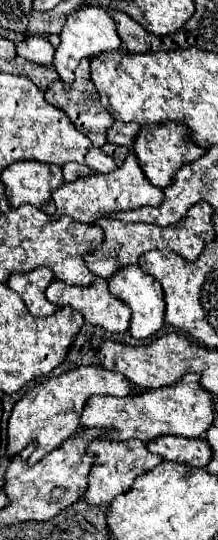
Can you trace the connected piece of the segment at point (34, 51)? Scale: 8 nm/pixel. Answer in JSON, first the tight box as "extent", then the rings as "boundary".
{"extent":[16,36,54,66],"boundary":[[[26,36],[22,42],[16,44],[16,52],[18,52],[18,56],[22,56],[34,64],[48,66],[48,64],[52,64],[54,48],[46,36]]]}

